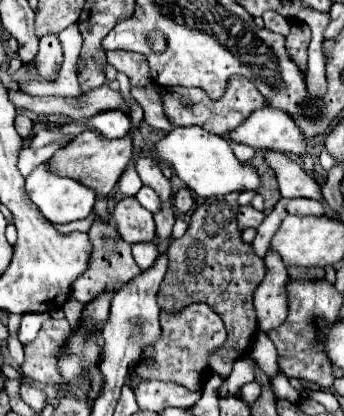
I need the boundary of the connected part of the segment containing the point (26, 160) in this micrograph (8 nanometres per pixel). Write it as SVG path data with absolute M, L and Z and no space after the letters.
M65 136L39 149L26 148L21 150L18 160L18 168L24 179L42 162L48 161L53 154L71 141L71 136Z

